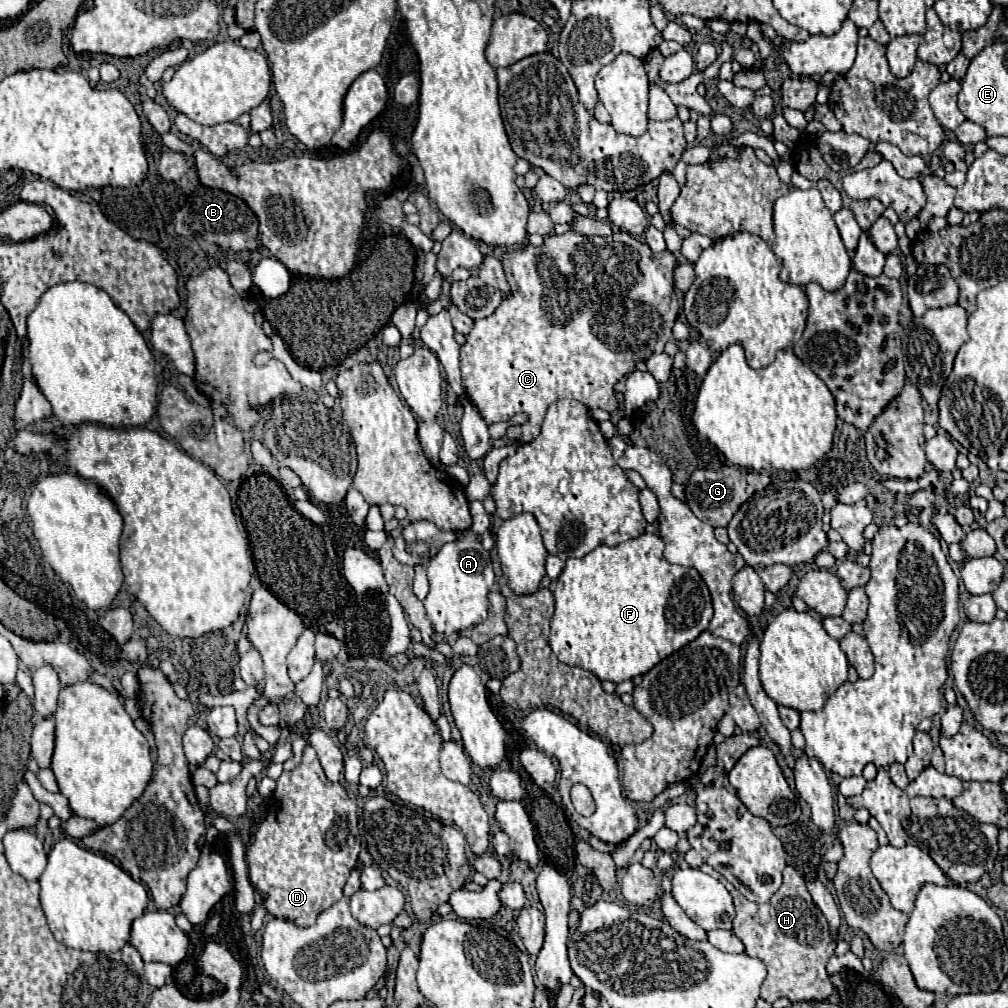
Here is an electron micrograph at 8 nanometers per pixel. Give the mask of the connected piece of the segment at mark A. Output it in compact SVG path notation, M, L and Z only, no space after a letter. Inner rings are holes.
M460 537L458 541L446 543L436 557L428 563L430 593L424 599L426 615L440 635L450 635L482 623L488 617L488 593L494 585L494 569L490 553L482 547L478 537Z

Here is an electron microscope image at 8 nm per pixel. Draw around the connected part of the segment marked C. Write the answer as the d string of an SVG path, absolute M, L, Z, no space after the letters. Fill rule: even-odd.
M568 231L564 235L546 235L544 245L534 247L534 245L526 245L526 247L516 247L516 249L508 249L502 255L502 267L506 273L506 279L512 287L512 297L504 297L502 303L496 307L496 311L486 317L486 319L476 319L472 331L466 335L466 343L460 347L460 369L462 369L462 381L466 387L466 395L470 397L470 401L478 407L478 411L482 413L486 423L496 423L496 421L506 421L510 419L514 413L524 411L530 419L526 425L522 427L510 427L506 437L520 441L520 443L530 443L534 437L538 437L540 433L540 423L542 417L548 409L550 403L554 403L556 399L578 399L582 403L588 405L588 409L604 409L604 411L614 411L618 407L618 401L614 397L614 385L630 373L630 369L634 371L636 361L650 357L650 353L662 351L666 341L672 337L672 325L678 317L680 305L678 305L678 297L674 291L674 269L678 265L678 259L666 249L662 253L654 253L650 251L650 247L640 241L638 237L630 237L630 233L626 231L614 231L610 237L586 237L580 235L576 231ZM558 273L566 279L562 283L558 283Z

